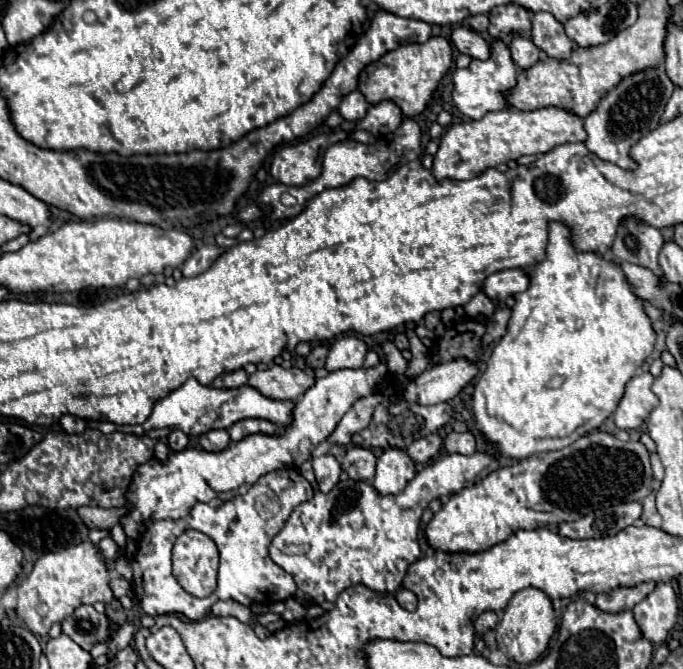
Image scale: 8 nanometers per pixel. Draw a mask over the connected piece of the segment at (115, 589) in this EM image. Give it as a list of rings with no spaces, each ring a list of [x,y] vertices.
[[[111,578],[110,587],[115,598],[118,598],[118,595],[127,595],[128,592],[133,591],[131,582],[124,578]]]

